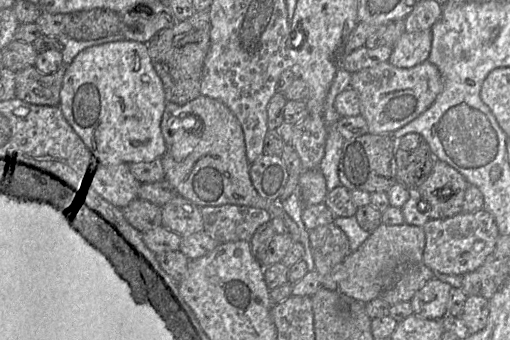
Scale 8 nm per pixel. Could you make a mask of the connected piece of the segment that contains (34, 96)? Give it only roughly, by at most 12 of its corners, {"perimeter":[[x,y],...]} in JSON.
{"perimeter":[[35,66],[16,72],[16,97],[59,106],[66,66],[42,74]]}

